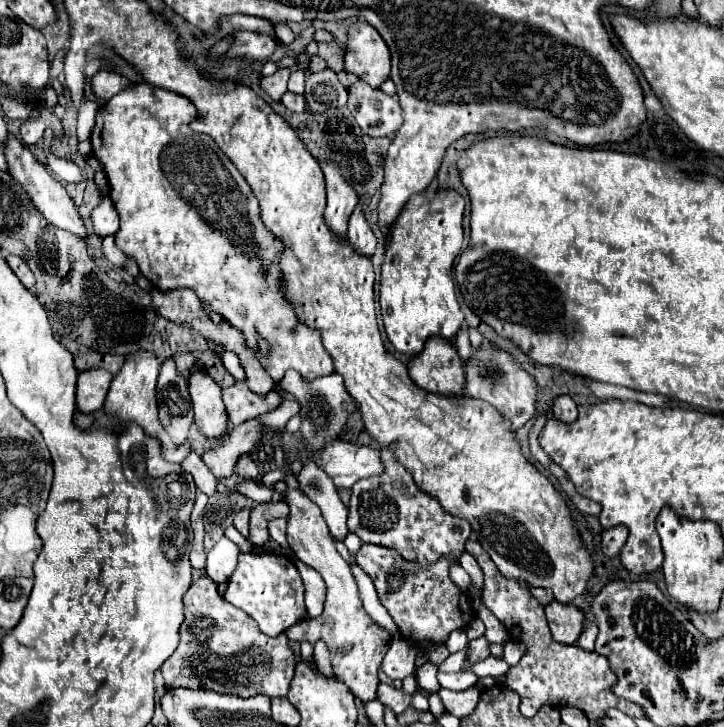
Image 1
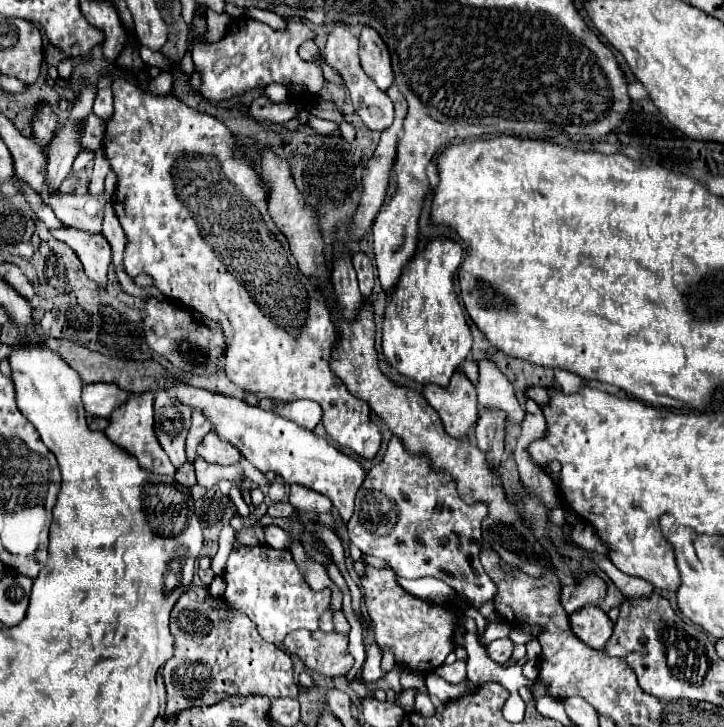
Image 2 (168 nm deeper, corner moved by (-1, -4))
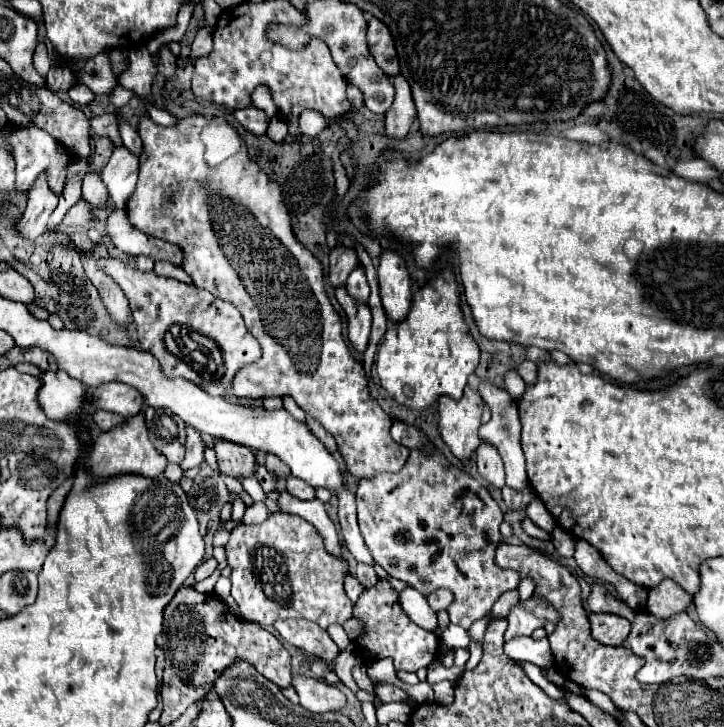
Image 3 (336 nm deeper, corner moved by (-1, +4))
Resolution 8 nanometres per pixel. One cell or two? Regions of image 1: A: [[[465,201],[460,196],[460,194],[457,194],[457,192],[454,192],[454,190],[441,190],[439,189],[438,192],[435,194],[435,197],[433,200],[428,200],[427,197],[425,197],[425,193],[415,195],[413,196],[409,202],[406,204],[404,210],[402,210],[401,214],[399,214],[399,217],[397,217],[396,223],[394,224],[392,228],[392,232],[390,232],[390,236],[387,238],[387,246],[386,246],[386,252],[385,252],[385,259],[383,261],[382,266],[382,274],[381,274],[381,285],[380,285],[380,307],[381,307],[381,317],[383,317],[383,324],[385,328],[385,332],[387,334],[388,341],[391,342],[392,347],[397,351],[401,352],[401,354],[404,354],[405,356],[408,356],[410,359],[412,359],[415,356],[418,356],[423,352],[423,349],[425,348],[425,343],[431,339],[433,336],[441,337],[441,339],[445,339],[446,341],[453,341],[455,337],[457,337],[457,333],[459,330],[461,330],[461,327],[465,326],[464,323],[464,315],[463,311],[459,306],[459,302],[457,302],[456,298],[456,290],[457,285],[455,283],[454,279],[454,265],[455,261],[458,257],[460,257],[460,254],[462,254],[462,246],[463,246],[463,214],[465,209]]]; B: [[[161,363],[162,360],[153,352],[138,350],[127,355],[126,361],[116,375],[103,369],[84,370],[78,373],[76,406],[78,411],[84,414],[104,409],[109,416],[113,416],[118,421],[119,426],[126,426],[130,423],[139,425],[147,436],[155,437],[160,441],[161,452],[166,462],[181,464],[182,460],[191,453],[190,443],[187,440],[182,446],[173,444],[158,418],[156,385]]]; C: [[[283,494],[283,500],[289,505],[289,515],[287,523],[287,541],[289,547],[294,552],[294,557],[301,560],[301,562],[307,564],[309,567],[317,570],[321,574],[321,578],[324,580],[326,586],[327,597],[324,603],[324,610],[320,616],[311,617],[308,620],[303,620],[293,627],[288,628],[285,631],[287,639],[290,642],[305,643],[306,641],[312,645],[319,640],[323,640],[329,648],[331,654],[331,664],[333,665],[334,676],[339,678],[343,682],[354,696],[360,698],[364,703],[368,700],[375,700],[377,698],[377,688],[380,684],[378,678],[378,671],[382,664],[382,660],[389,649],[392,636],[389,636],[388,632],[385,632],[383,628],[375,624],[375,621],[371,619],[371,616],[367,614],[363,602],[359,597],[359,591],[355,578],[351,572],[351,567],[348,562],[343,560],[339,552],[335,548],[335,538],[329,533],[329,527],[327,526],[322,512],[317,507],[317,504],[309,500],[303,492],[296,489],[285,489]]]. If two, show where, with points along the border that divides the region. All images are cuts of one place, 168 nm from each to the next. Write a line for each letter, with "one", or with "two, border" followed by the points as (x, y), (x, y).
A: one
B: two, border (114, 375), (105, 396), (104, 408)
C: one

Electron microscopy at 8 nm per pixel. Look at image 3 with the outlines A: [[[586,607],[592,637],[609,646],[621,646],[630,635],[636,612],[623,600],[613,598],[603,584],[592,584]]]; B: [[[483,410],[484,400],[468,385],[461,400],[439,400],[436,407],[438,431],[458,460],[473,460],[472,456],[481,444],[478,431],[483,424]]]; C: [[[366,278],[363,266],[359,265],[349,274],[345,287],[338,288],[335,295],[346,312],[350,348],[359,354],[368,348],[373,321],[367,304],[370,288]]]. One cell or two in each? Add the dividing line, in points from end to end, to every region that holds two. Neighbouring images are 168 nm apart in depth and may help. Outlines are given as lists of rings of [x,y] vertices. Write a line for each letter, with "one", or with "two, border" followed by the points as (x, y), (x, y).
A: two, border (589, 613), (613, 612), (623, 616), (630, 623)
B: one
C: two, border (345, 286), (346, 292), (356, 302), (366, 303)

